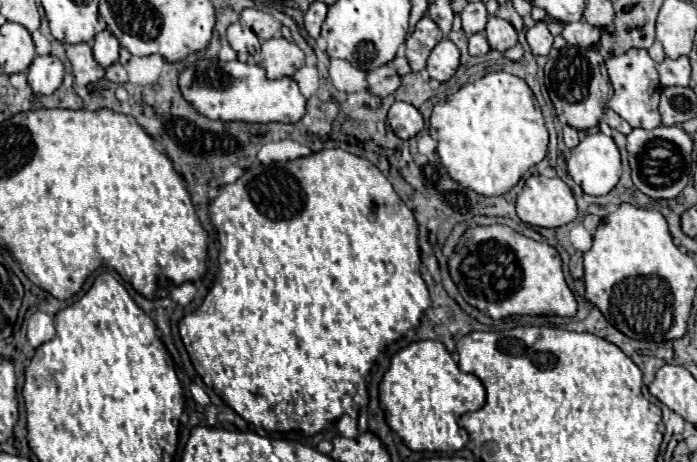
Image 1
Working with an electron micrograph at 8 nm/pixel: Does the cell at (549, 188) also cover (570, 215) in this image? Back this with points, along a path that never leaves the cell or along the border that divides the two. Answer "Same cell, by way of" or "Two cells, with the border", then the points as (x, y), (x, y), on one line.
Same cell, by way of (554, 206)

